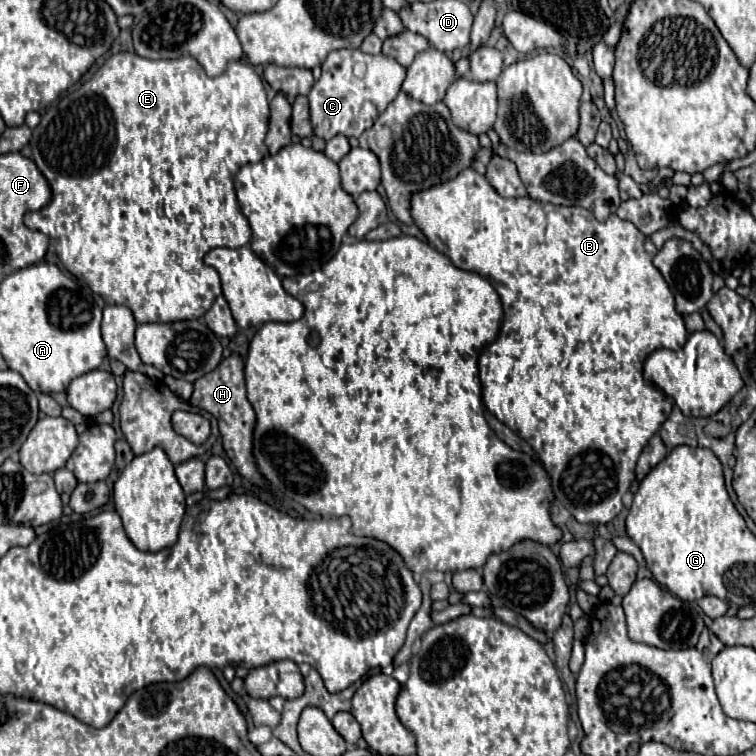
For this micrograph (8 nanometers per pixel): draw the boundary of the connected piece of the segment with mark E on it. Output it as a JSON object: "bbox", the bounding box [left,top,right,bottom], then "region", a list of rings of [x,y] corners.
{"bbox":[25,51,269,323],"region":[[[129,51],[115,53],[93,73],[89,81],[49,105],[41,117],[41,123],[33,129],[33,137],[29,143],[33,153],[31,159],[49,181],[53,195],[49,205],[25,215],[25,225],[51,237],[51,245],[55,247],[57,257],[67,267],[67,271],[73,273],[79,281],[85,281],[97,295],[103,297],[107,305],[129,307],[137,323],[173,323],[183,319],[199,319],[211,307],[215,297],[221,295],[219,273],[203,263],[205,253],[215,247],[243,247],[251,239],[249,221],[243,217],[235,197],[233,177],[245,163],[261,161],[265,153],[263,139],[267,133],[267,119],[269,103],[263,81],[255,73],[255,69],[243,61],[231,61],[225,73],[217,77],[207,77],[203,67],[193,57],[151,61]]]}

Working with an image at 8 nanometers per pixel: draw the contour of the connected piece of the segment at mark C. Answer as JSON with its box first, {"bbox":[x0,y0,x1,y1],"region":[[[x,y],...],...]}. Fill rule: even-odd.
{"bbox":[309,49,407,139],"region":[[[339,49],[329,53],[321,69],[321,79],[315,81],[309,93],[309,109],[315,135],[323,139],[331,139],[335,135],[361,137],[361,133],[369,129],[387,109],[387,105],[397,97],[407,75],[407,69],[393,61],[393,57],[367,55],[357,49]],[[357,63],[365,67],[361,79],[355,75]]]}

